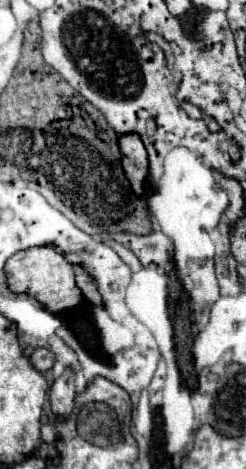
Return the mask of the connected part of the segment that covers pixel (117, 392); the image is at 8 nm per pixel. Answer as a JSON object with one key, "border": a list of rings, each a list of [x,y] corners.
{"border":[[[97,377],[93,383],[89,383],[87,389],[77,397],[77,401],[103,401],[109,407],[113,407],[117,413],[125,413],[125,415],[129,413],[129,405],[131,405],[127,391],[105,377]]]}

